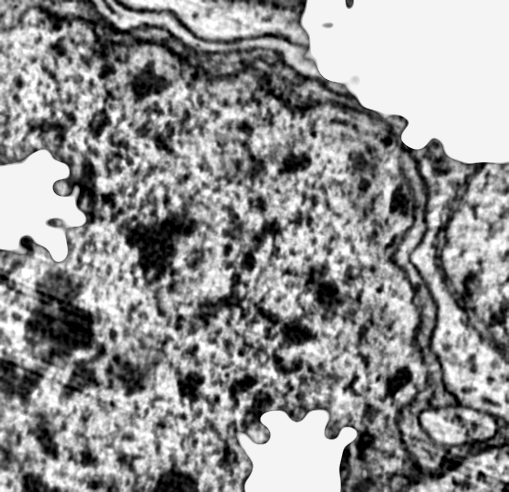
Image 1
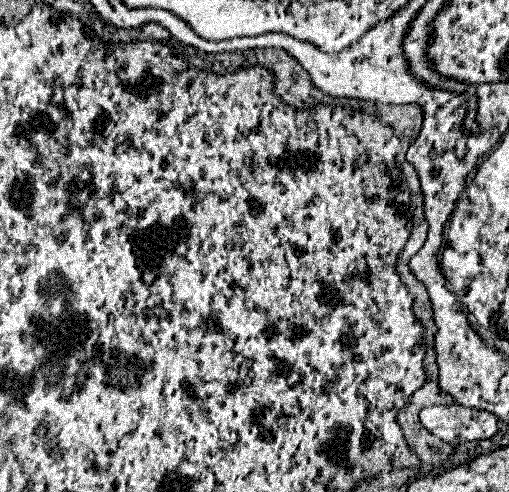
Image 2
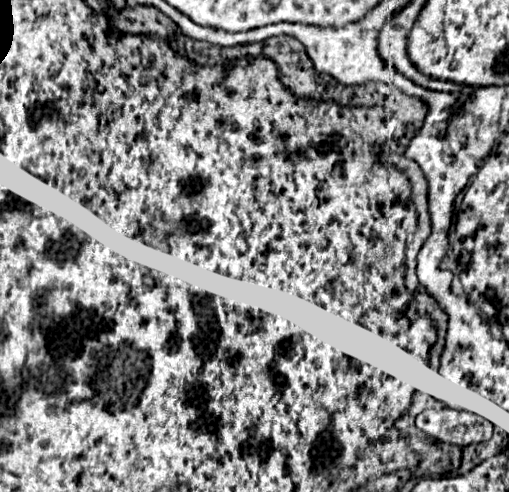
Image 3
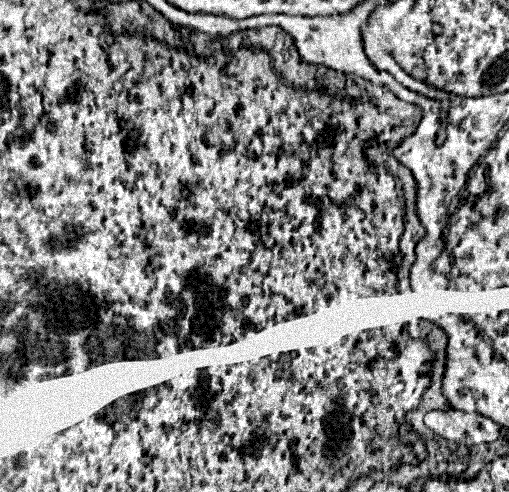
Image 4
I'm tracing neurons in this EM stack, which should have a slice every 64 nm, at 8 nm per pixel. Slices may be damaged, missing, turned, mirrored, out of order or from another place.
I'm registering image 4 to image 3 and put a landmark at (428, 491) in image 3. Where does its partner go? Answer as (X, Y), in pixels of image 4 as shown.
(434, 491)

